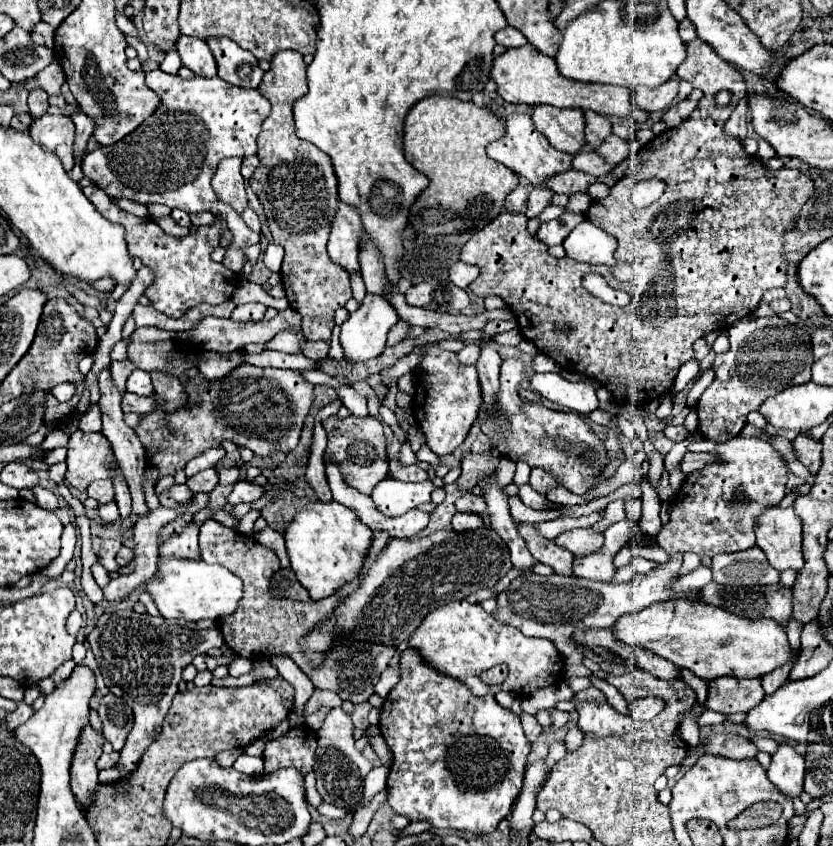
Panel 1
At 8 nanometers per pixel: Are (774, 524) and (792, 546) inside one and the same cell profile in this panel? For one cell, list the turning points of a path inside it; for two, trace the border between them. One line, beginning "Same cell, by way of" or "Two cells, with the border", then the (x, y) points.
Same cell, by way of (784, 531)

